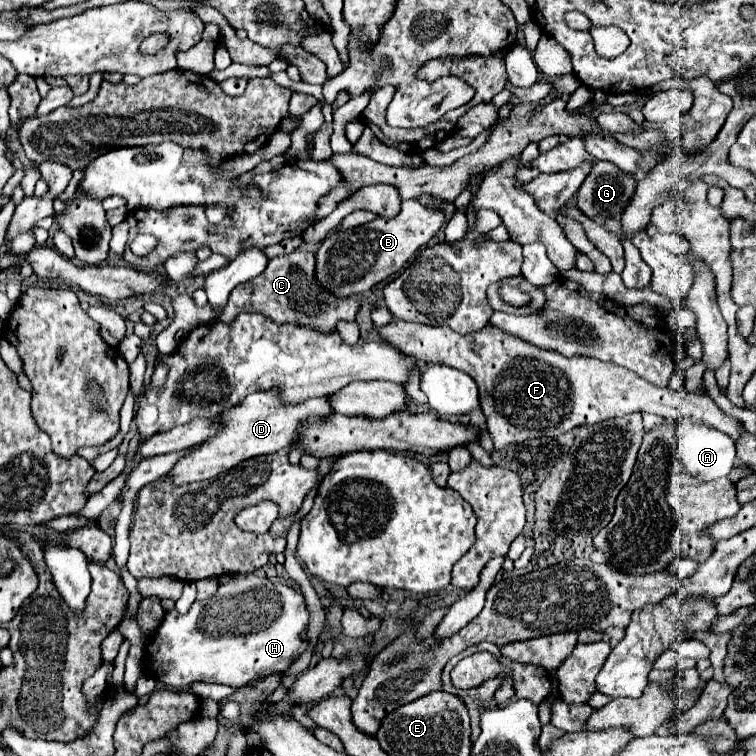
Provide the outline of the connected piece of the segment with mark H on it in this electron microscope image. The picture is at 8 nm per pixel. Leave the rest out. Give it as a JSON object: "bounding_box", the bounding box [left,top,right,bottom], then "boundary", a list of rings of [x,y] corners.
{"bounding_box":[145,574,309,690],"boundary":[[[257,574],[235,576],[225,584],[219,582],[219,588],[211,598],[195,600],[187,614],[179,614],[175,608],[165,612],[157,634],[153,634],[145,646],[147,672],[171,690],[187,690],[193,682],[227,684],[241,688],[253,678],[287,670],[291,662],[307,648],[307,642],[299,642],[299,632],[307,628],[307,622],[309,610],[305,606],[303,594]]]}

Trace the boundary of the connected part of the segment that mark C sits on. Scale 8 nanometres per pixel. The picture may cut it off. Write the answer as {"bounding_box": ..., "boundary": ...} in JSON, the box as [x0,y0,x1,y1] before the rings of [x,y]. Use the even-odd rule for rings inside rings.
{"bounding_box":[221,248,361,332],"boundary":[[[303,248],[291,254],[271,258],[261,276],[255,276],[253,280],[237,284],[237,288],[233,288],[233,292],[229,294],[229,302],[221,314],[221,322],[227,324],[239,312],[261,312],[271,320],[315,326],[321,328],[321,332],[335,330],[335,324],[339,320],[353,322],[361,308],[359,296],[353,296],[349,300],[337,300],[335,296],[329,296],[329,292],[321,292],[321,286],[317,284],[317,280],[313,280],[313,264],[315,256]]]}

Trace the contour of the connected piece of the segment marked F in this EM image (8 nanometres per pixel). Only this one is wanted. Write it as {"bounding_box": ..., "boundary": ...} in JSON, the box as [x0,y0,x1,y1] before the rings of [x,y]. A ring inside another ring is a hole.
{"bounding_box":[379,320,743,448],"boundary":[[[393,320],[379,328],[379,334],[397,350],[415,356],[423,364],[439,362],[467,372],[477,382],[479,404],[487,418],[487,432],[493,438],[495,448],[505,448],[507,444],[517,444],[529,438],[559,436],[577,426],[597,424],[633,412],[651,412],[671,420],[699,420],[725,432],[733,440],[743,434],[743,424],[737,418],[723,414],[709,394],[657,388],[625,368],[585,356],[567,358],[555,350],[543,350],[519,340],[491,324],[479,332],[463,336],[443,326]]]}

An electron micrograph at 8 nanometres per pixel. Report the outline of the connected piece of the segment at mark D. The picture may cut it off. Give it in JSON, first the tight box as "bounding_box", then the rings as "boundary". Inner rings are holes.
{"bounding_box":[167,390,333,486],"boundary":[[[267,390],[267,392],[255,392],[249,394],[243,402],[233,406],[231,410],[221,414],[221,430],[201,444],[197,444],[191,454],[183,456],[169,472],[167,480],[173,486],[181,484],[191,484],[191,482],[201,482],[209,480],[229,468],[235,468],[239,462],[261,456],[261,454],[273,454],[279,450],[289,450],[291,444],[295,442],[295,432],[301,420],[307,420],[309,416],[329,416],[333,410],[329,408],[327,398],[313,398],[305,400],[303,404],[297,406],[287,406],[281,404],[277,390]]]}

